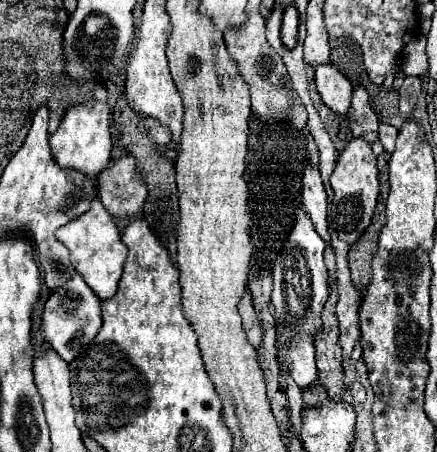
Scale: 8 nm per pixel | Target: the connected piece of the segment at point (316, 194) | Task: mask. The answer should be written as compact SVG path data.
M312 165L306 167L304 171L304 181L302 181L302 205L304 211L310 215L316 233L330 243L330 235L328 235L328 223L326 223L326 205L328 205L328 197L320 179L318 169L314 169Z

